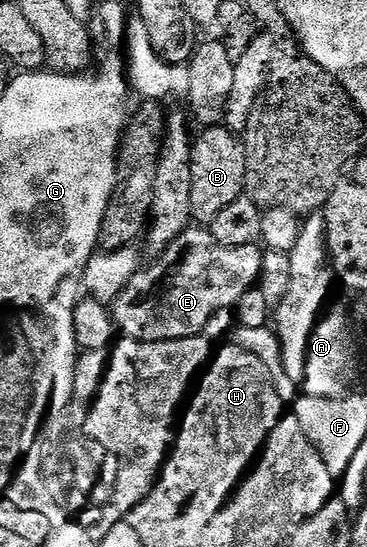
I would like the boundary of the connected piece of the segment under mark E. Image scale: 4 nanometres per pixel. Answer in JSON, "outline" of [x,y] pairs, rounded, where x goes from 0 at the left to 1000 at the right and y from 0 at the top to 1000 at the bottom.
{"outline":[[[567,417],[501,420],[395,494],[373,492],[354,519],[300,554],[313,601],[379,625],[545,614],[583,570],[651,561],[670,532],[706,517],[719,466],[706,448],[627,453],[594,446]]]}

